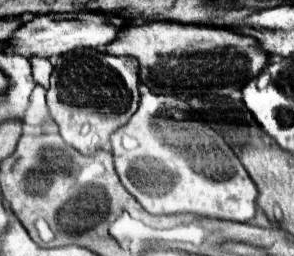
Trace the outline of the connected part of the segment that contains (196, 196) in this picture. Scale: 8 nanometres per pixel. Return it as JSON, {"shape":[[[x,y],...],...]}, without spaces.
{"shape":[[[142,94],[140,108],[130,118],[128,124],[118,128],[112,134],[112,154],[116,172],[124,184],[124,188],[148,210],[150,214],[194,214],[216,220],[232,220],[232,222],[248,222],[256,214],[256,198],[258,190],[246,168],[234,154],[232,160],[226,162],[226,172],[218,172],[216,176],[206,174],[180,174],[182,168],[190,166],[188,158],[174,144],[164,142],[158,134],[156,118],[160,114],[158,94]]]}

